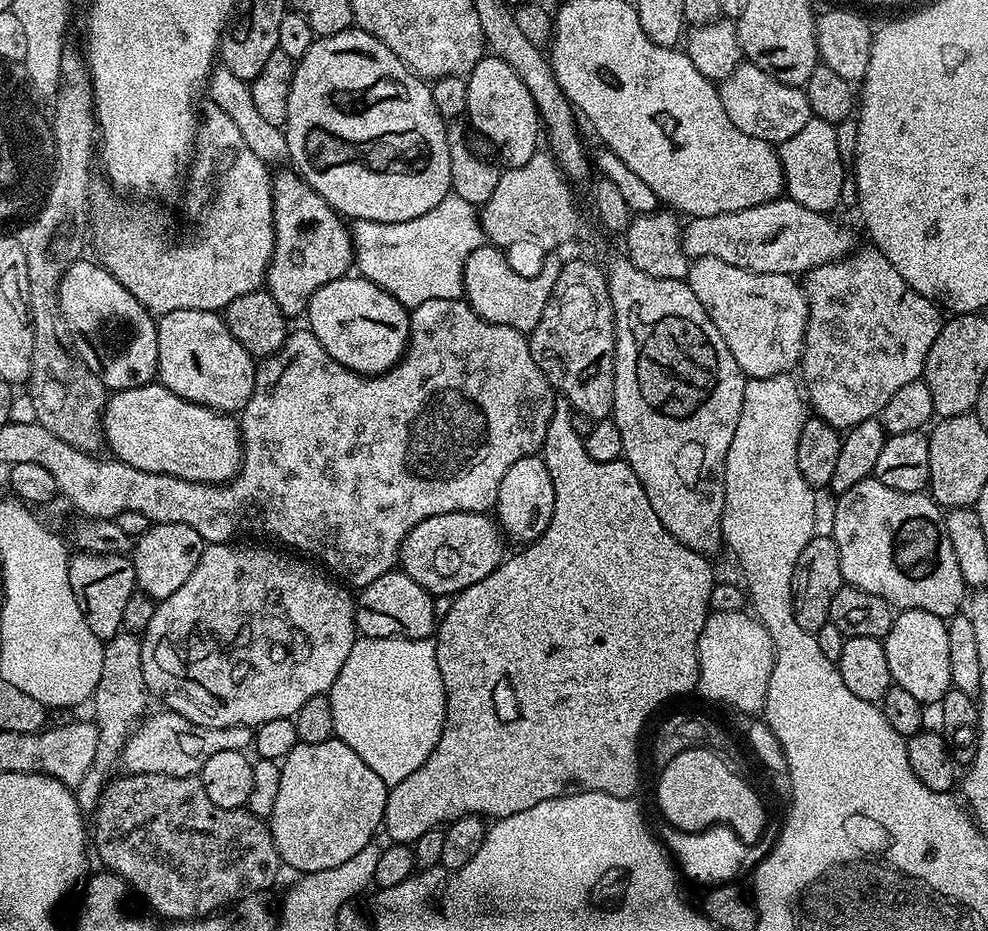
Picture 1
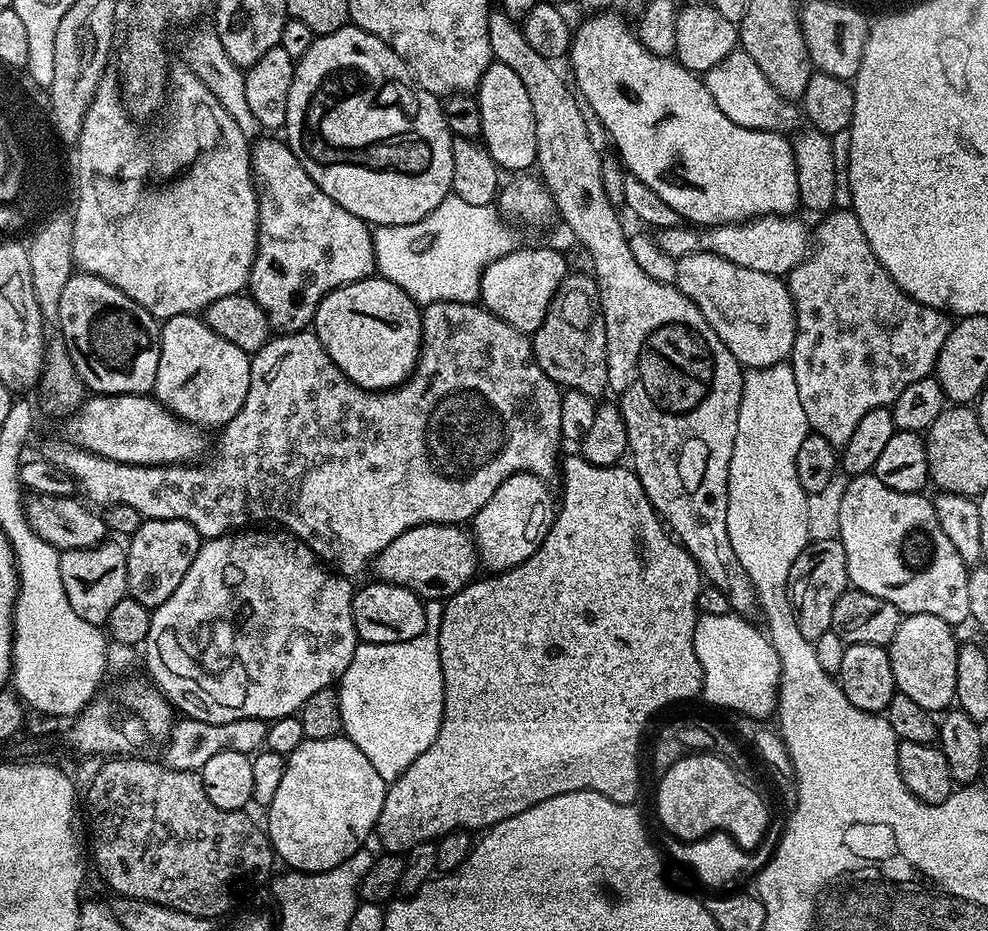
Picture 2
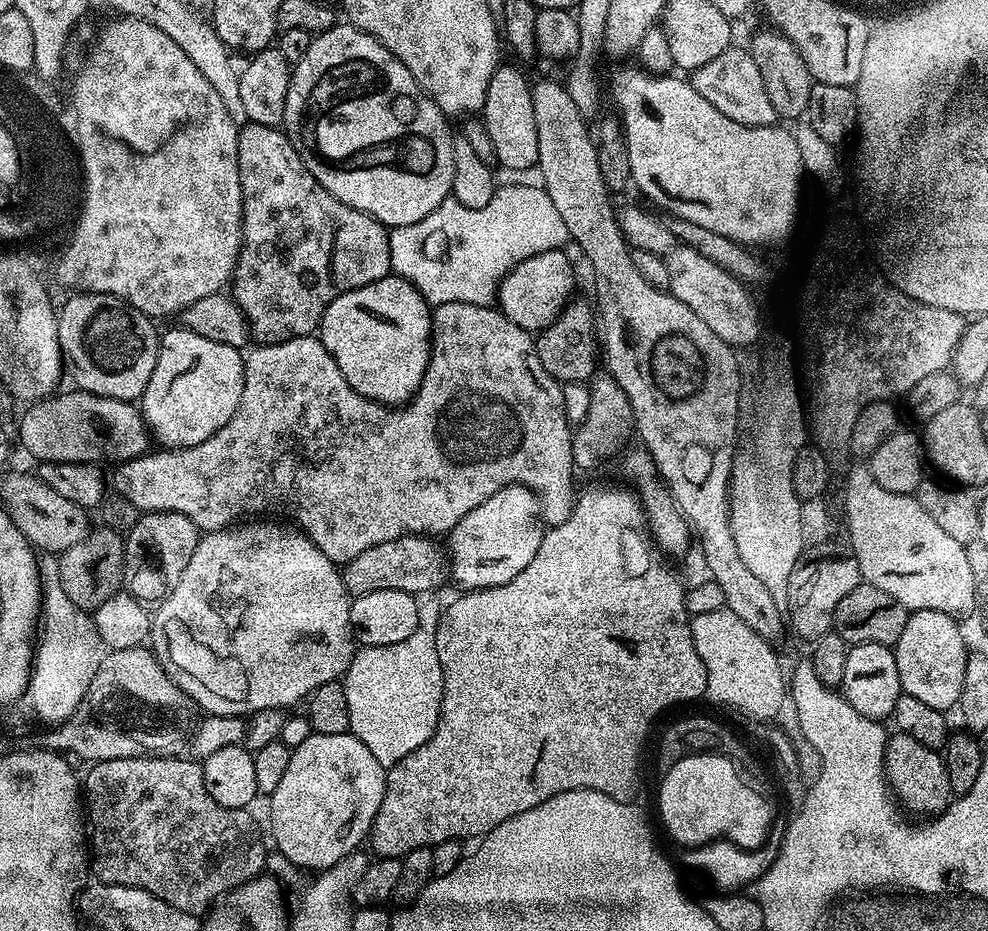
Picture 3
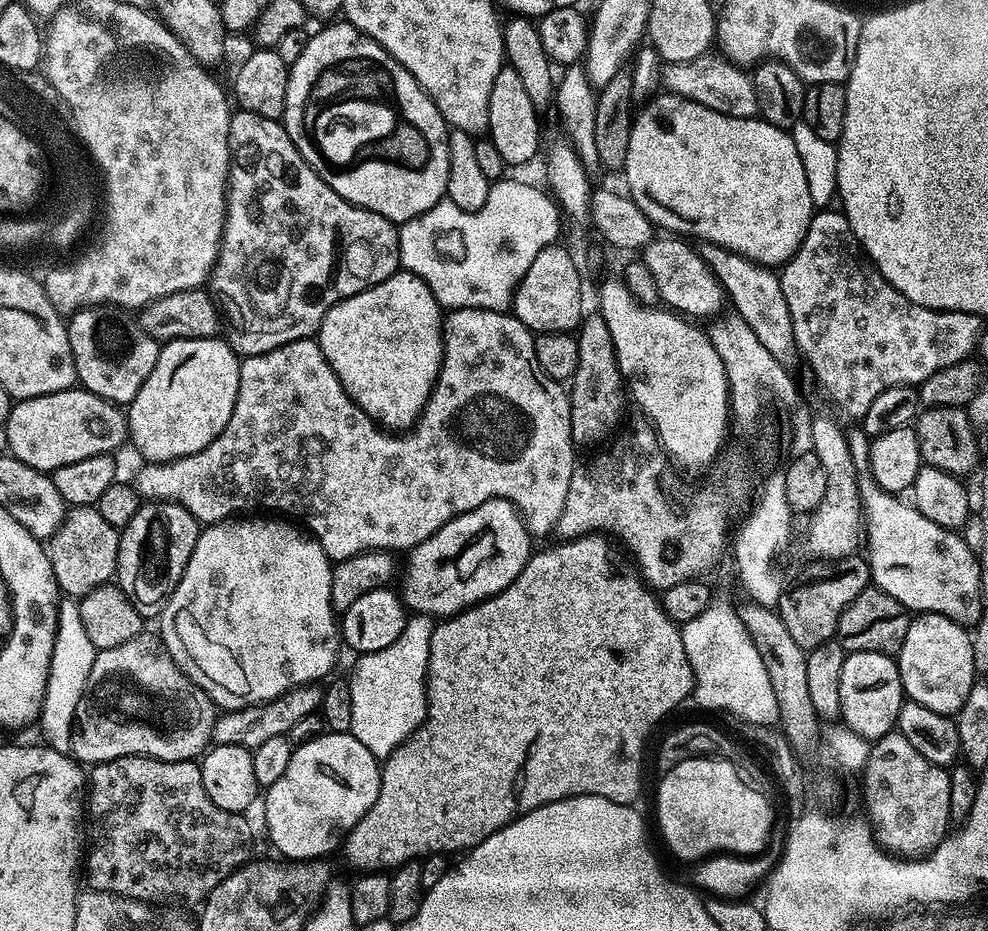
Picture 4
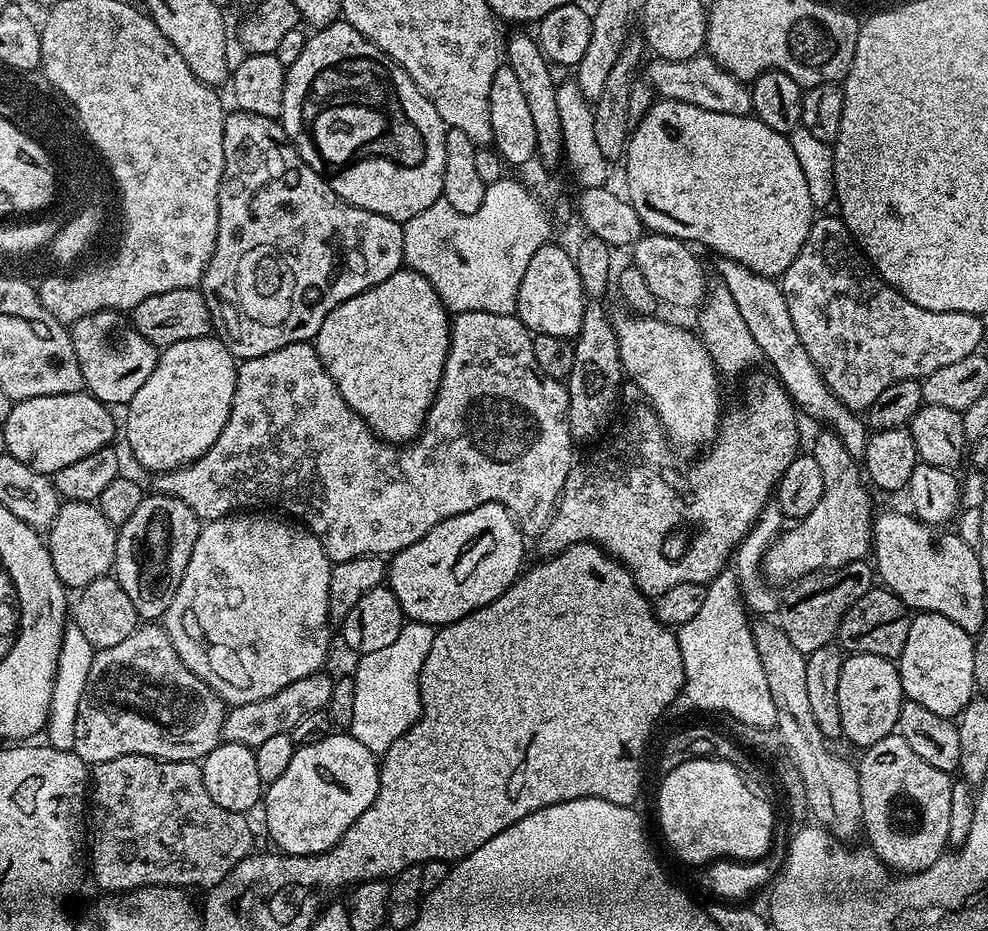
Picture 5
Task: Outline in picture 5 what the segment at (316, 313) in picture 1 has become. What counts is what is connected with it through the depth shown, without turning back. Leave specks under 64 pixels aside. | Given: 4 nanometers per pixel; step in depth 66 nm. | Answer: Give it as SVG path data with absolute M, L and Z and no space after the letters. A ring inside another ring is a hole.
M401 270L390 274L386 282L378 282L378 286L330 310L330 314L326 314L326 322L322 322L322 330L318 330L314 347L344 401L363 418L379 439L404 446L415 441L424 429L424 420L432 409L436 391L442 382L449 335L450 313L438 298L434 286L430 286L422 274Z

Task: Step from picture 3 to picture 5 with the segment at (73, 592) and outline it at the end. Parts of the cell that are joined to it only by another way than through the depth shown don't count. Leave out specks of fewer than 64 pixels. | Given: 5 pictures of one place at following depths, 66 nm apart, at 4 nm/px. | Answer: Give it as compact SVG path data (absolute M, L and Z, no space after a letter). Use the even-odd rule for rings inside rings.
M64 500L61 503L51 528L47 529L46 543L54 570L65 589L85 588L90 582L113 571L116 562L116 533L117 529L103 517L95 503L86 500Z

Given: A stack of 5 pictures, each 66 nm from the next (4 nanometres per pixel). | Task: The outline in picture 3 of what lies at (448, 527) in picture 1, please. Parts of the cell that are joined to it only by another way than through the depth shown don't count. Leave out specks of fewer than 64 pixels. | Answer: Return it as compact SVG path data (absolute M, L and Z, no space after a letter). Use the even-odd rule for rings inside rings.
M403 536L390 542L378 542L370 550L362 550L358 558L343 565L342 575L349 597L365 596L374 590L402 590L413 594L432 594L449 577L450 564L446 552L431 536Z

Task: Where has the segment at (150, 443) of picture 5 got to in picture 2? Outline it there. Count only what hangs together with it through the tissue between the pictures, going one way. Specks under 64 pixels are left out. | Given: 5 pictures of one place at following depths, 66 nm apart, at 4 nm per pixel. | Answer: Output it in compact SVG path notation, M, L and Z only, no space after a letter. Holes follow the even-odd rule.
M196 314L175 316L163 321L160 329L155 399L173 417L205 429L219 429L242 410L246 390L250 390L251 365L249 353L238 350L234 342L226 342L222 334L214 334L207 320Z

